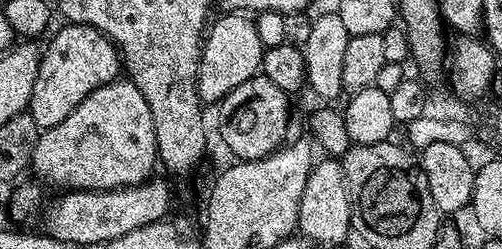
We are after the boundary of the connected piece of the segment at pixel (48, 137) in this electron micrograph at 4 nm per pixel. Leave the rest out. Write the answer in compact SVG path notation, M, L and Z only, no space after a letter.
M116 80L89 92L61 124L40 133L30 169L35 170L36 179L63 186L59 188L119 190L152 177L151 169L156 169L158 156L153 112L149 112L145 96L141 96L134 82Z

